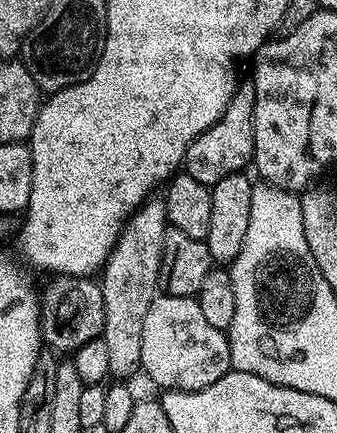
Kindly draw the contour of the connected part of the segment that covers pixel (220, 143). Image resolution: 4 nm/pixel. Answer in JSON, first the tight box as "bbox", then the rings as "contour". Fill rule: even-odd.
{"bbox":[182,79,255,187],"contour":[[[251,79],[240,80],[235,89],[229,107],[221,115],[213,127],[209,127],[197,139],[191,141],[182,168],[197,183],[205,183],[208,187],[221,183],[225,175],[244,172],[252,164],[255,155],[253,143],[253,107],[255,106],[255,82]],[[247,165],[247,166],[246,166]]]}

